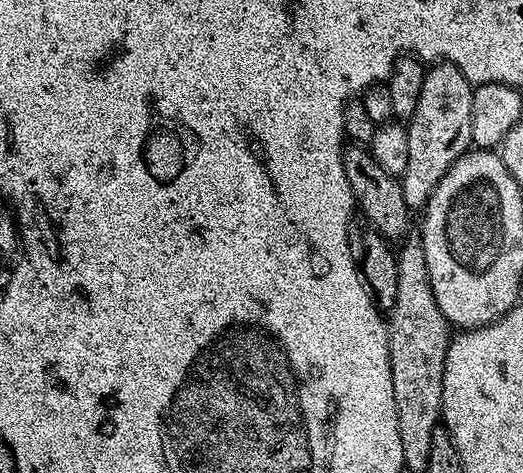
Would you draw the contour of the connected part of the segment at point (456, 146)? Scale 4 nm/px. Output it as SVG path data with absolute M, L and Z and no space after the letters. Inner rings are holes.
M450 61L434 64L423 79L423 92L419 95L419 107L408 122L407 128L407 167L399 180L403 187L403 199L410 211L424 210L431 199L439 179L464 153L470 152L473 145L471 135L471 107L473 106L474 86Z

